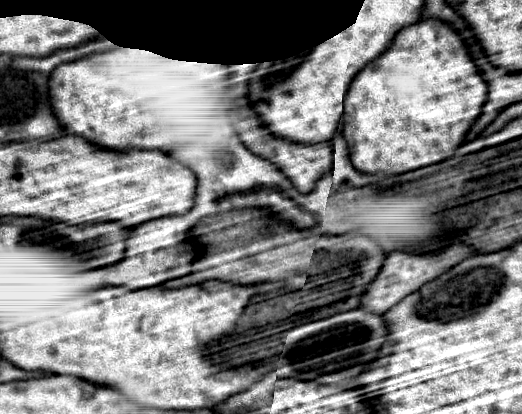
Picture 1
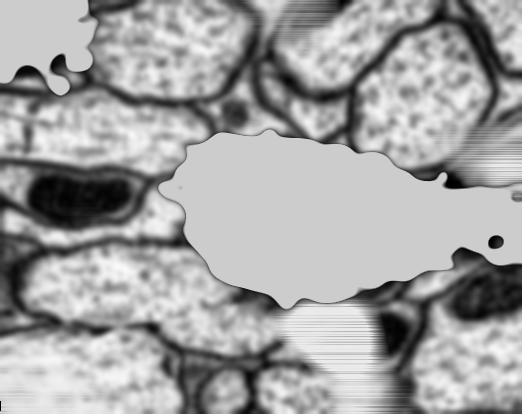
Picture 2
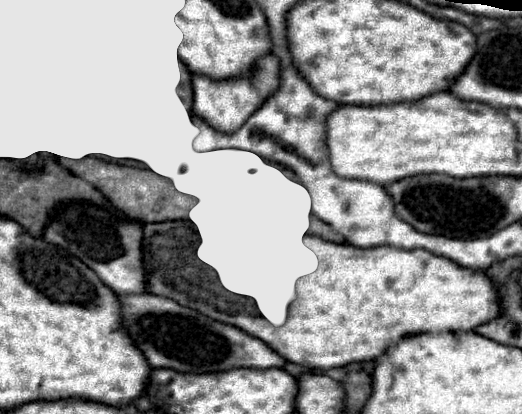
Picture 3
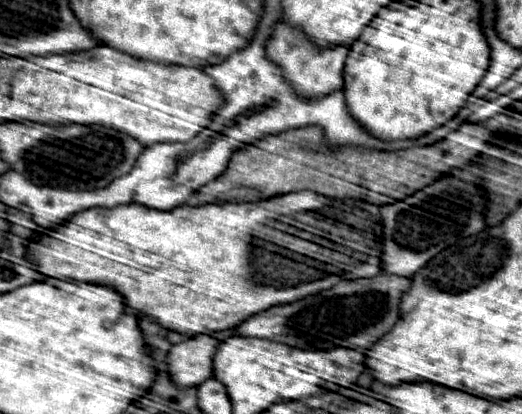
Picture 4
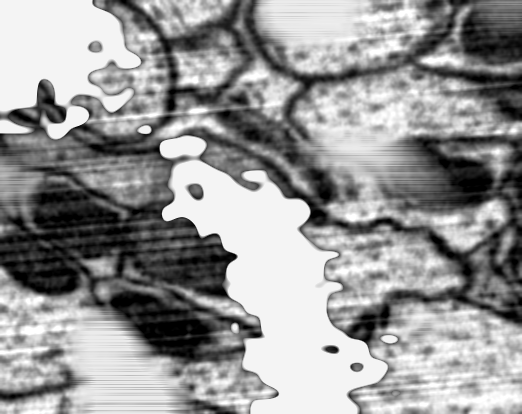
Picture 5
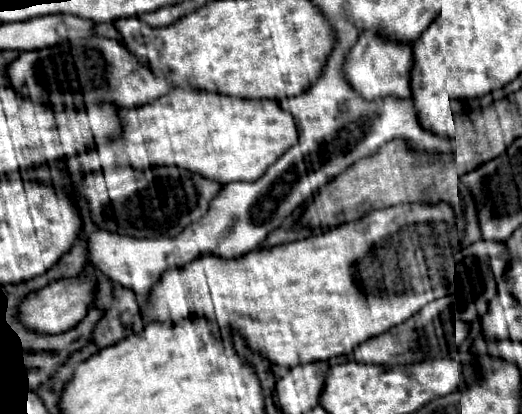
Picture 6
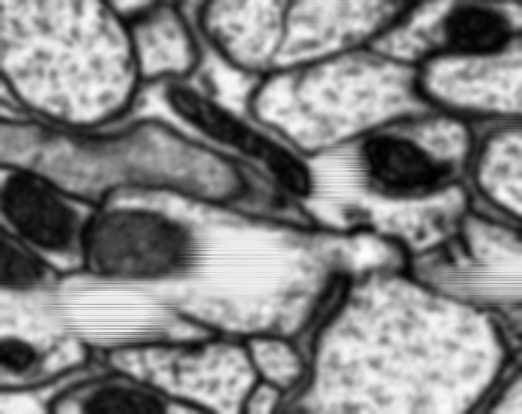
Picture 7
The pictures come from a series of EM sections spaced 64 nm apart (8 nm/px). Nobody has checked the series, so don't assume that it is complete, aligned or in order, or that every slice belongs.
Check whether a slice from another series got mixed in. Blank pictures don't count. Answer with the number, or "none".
none

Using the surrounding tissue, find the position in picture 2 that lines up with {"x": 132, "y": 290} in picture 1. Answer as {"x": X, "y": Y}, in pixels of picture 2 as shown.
{"x": 137, "y": 244}

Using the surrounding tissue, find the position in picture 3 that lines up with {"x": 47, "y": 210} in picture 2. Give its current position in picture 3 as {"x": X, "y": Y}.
{"x": 491, "y": 224}

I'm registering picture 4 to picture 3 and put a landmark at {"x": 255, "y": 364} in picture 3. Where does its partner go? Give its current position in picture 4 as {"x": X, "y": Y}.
{"x": 249, "y": 336}

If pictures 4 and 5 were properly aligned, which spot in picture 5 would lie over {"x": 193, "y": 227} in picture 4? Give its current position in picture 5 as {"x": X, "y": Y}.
{"x": 323, "y": 242}

